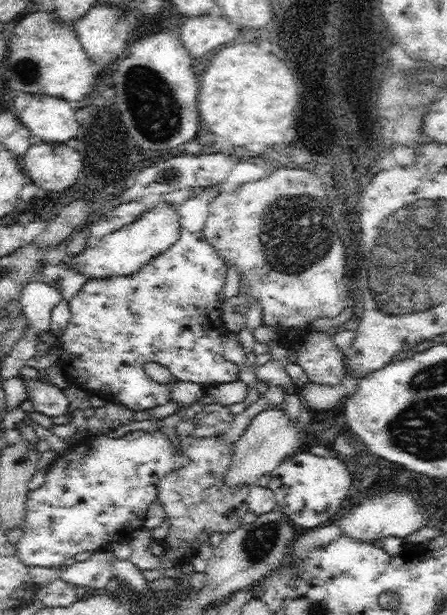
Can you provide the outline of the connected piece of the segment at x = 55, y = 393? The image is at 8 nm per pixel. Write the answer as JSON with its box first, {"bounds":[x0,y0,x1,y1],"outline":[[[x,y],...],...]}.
{"bounds":[24,378,68,418],"outline":[[[27,378],[24,381],[27,400],[32,402],[34,410],[49,417],[60,416],[63,418],[63,414],[68,408],[68,401],[63,389],[50,382],[41,382],[35,378]]]}

